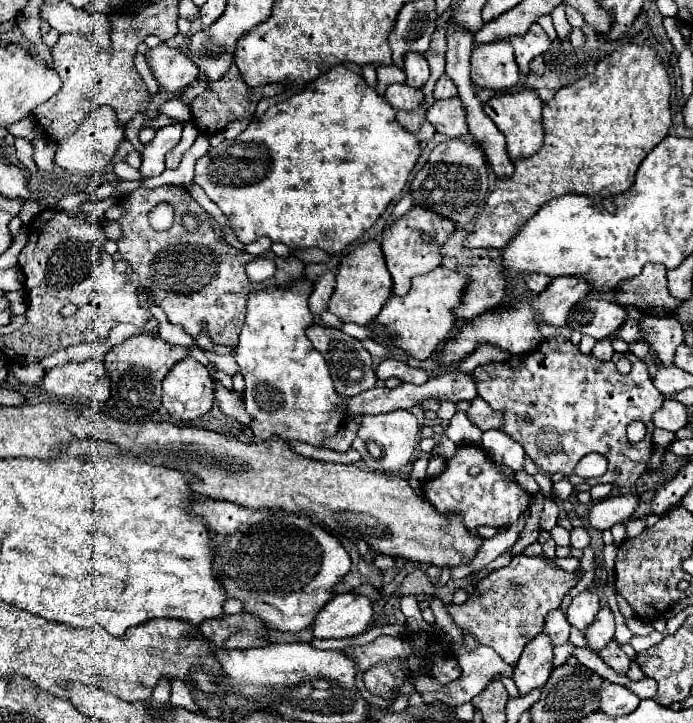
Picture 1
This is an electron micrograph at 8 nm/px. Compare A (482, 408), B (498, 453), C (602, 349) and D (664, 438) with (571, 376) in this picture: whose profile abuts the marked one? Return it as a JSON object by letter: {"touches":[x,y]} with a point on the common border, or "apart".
{"A":{"touches":[493,409]},"B":{"touches":[515,439]},"C":{"touches":[602,360]},"D":{"touches":[652,437]}}

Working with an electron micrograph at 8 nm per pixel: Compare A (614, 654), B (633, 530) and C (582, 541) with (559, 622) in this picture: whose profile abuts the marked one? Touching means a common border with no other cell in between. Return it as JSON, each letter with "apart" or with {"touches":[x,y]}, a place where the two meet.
{"A":"apart","B":"apart","C":"apart"}

